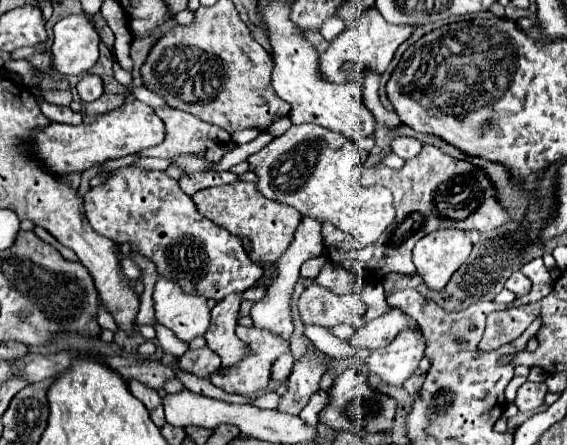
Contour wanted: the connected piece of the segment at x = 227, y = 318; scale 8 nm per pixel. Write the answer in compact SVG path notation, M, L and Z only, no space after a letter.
M236 293L216 303L212 309L212 317L210 317L212 325L204 335L208 341L208 347L220 355L222 371L236 365L238 361L242 361L246 355L252 353L248 345L240 341L234 333L238 325L238 309L240 309L240 295Z

